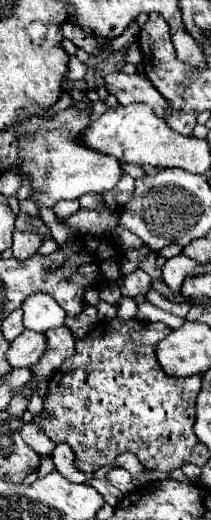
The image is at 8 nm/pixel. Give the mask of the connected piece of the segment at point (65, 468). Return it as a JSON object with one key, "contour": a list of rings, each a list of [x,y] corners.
{"contour":[[[58,443],[56,445],[56,449],[54,449],[54,453],[52,453],[52,459],[54,459],[54,465],[56,465],[56,469],[66,477],[66,479],[70,479],[70,481],[74,481],[74,483],[86,483],[86,481],[90,481],[94,475],[92,473],[82,473],[78,467],[76,467],[76,455],[74,455],[74,451],[72,451],[72,447],[70,445],[66,445],[66,443]]]}

